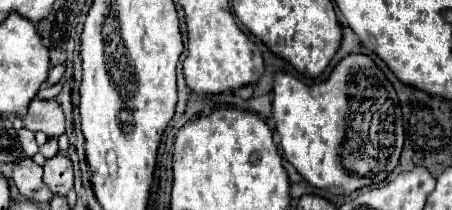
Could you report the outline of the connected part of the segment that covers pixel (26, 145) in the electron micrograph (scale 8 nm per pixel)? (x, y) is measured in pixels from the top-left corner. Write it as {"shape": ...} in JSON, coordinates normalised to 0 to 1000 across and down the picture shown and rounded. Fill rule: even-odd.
{"shape":[[[44,614],[40,624],[40,662],[49,681],[49,710],[53,710],[53,738],[60,748],[75,748],[86,719],[86,695],[77,662],[77,633],[62,624],[62,614]]]}

